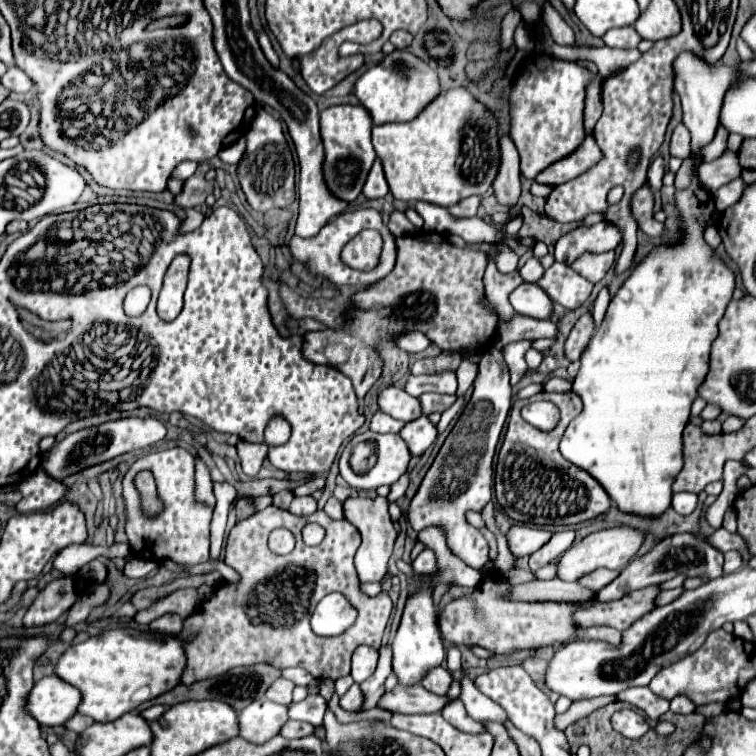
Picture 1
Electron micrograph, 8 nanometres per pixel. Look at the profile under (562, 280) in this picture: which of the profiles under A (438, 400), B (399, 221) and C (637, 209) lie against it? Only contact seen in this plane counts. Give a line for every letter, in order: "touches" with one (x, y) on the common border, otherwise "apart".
A: apart
B: apart
C: apart

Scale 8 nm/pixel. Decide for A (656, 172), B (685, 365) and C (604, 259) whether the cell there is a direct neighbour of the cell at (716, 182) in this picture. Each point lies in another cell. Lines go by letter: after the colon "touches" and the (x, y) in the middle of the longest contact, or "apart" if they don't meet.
A: apart
B: touches (701, 184)
C: apart

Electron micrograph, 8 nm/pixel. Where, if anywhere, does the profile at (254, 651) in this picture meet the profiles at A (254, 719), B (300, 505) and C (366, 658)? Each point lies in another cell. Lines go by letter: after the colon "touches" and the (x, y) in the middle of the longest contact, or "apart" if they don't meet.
A: apart
B: touches (300, 517)
C: touches (355, 649)

